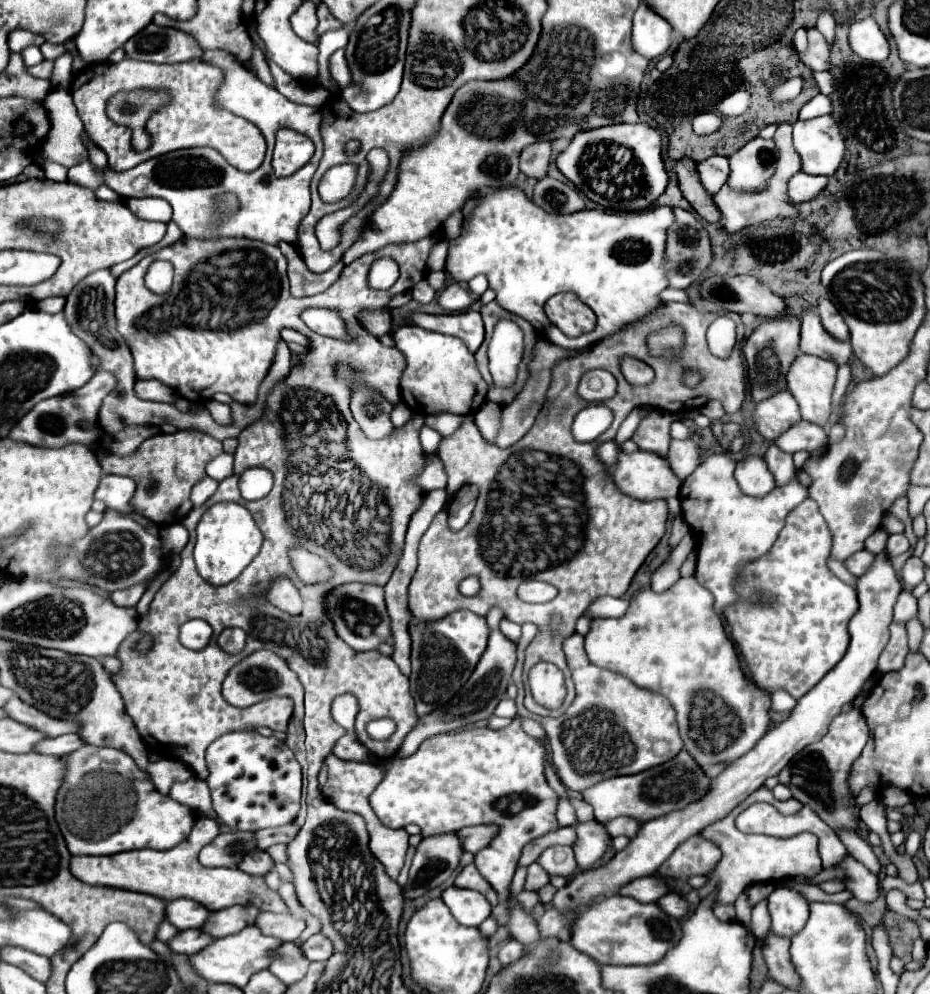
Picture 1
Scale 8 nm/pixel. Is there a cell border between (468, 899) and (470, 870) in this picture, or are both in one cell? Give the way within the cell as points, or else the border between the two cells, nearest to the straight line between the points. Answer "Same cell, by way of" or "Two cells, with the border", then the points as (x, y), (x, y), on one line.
Two cells, with the border (454, 885), (456, 886), (456, 888), (472, 889), (481, 892), (486, 897), (486, 900), (488, 900), (488, 902), (490, 902), (490, 904), (493, 907)

